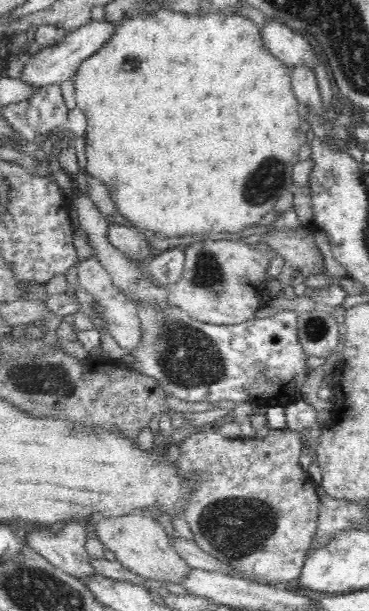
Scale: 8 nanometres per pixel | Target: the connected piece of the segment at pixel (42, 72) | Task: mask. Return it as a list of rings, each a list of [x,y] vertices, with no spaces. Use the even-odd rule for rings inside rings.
[[[106,19],[90,21],[76,32],[70,33],[52,46],[43,48],[27,58],[20,80],[36,86],[50,86],[59,84],[64,80],[72,80],[82,61],[90,58],[103,46],[106,46],[106,43],[112,40],[114,34],[118,32],[119,26],[120,23],[110,22]]]

